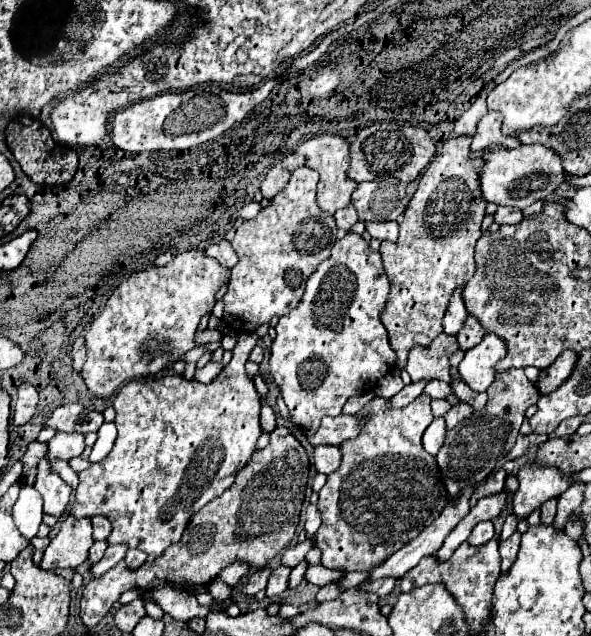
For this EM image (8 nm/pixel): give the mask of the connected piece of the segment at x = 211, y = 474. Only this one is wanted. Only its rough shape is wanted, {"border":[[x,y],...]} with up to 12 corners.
{"border":[[242,332],[210,384],[134,380],[70,514],[160,558],[262,434]]}

